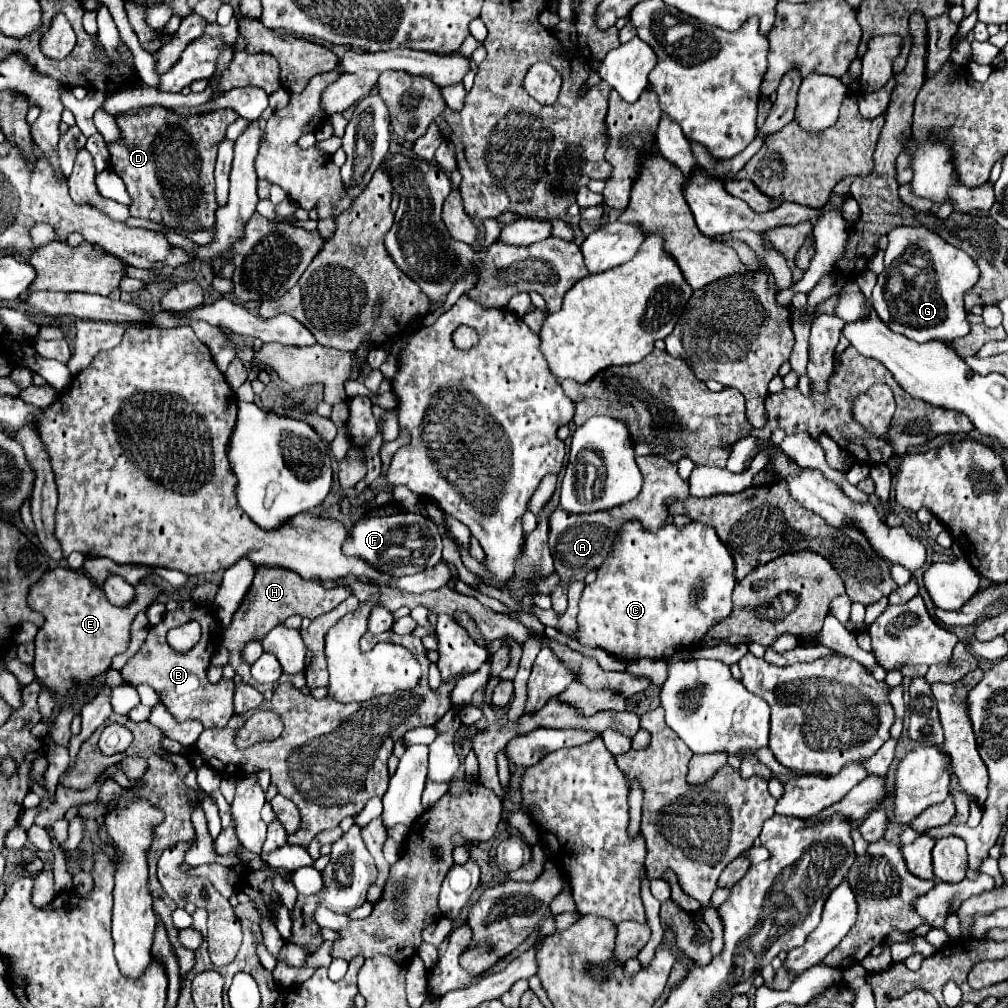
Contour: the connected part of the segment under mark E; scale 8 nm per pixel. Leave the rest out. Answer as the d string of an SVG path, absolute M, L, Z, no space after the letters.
M63 567L45 571L45 575L41 575L41 579L29 587L29 609L35 609L45 617L45 625L35 637L37 679L41 679L41 683L53 693L71 697L77 691L73 679L79 679L81 685L87 685L95 677L103 675L109 669L111 659L127 651L129 627L135 615L153 605L159 595L159 585L145 577L135 585L133 603L117 607L109 603L103 589L85 577L83 571Z

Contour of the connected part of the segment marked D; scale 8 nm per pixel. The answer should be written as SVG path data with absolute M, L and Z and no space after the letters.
M143 107L135 117L117 117L121 141L109 145L109 163L131 195L131 217L143 217L185 231L211 227L217 211L213 197L217 145L225 139L225 131L235 119L237 113L231 109L203 117L175 117L165 107Z

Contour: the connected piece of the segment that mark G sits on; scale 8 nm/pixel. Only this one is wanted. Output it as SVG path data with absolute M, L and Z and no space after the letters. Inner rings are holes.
M897 227L889 235L889 247L885 251L885 269L879 273L877 285L871 295L871 305L877 313L877 317L893 329L893 333L905 335L917 343L927 343L931 339L959 339L969 333L969 321L967 321L967 311L963 307L963 295L969 291L977 279L979 279L979 269L975 261L961 249L955 249L941 241L937 233L925 229L925 227ZM901 263L915 265L917 269L899 269Z

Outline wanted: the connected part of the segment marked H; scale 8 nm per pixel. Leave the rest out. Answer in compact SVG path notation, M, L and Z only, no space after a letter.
M259 565L255 571L255 579L253 585L249 589L249 593L243 597L239 609L235 611L231 623L227 625L225 633L223 633L223 647L229 651L229 665L235 669L235 673L249 685L261 689L263 685L259 685L253 677L251 677L251 665L243 661L243 649L247 643L251 641L263 641L263 637L281 621L285 621L291 615L305 615L307 619L315 619L323 613L333 611L333 607L337 607L343 601L343 585L335 587L335 589L325 589L321 585L321 581L317 579L303 579L301 575L297 575L291 569L283 569L283 567L271 567L271 565Z

